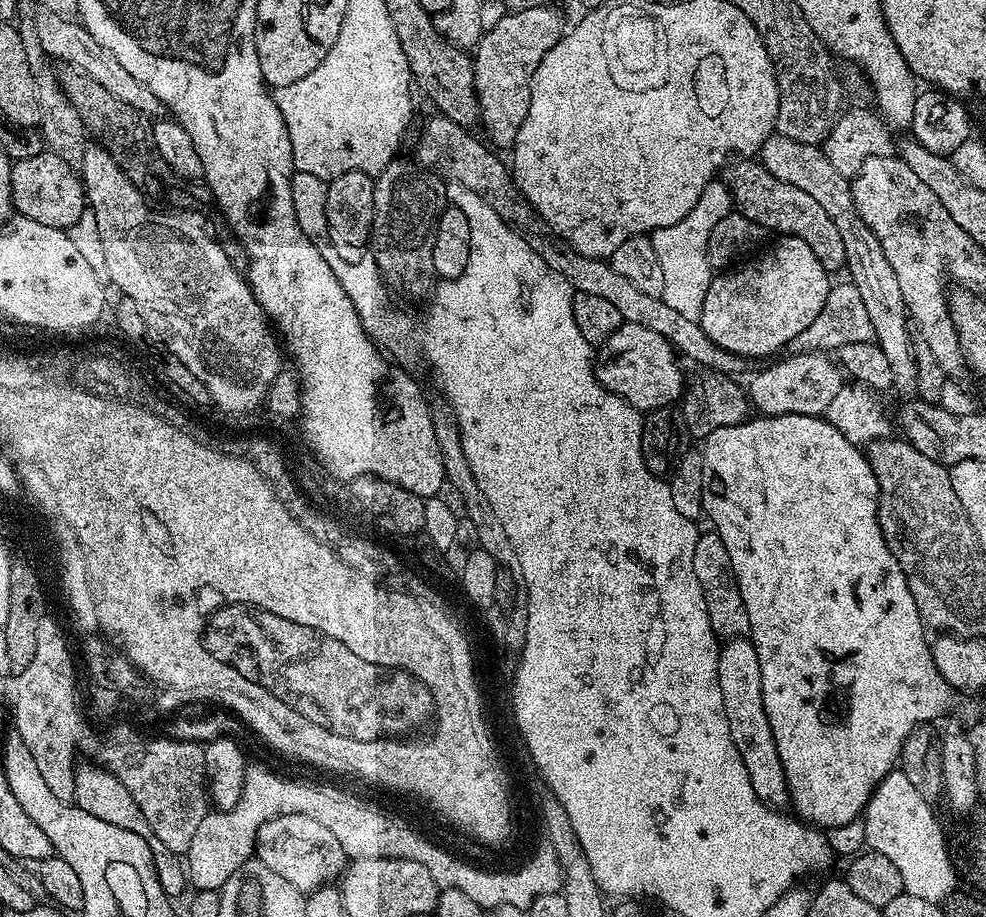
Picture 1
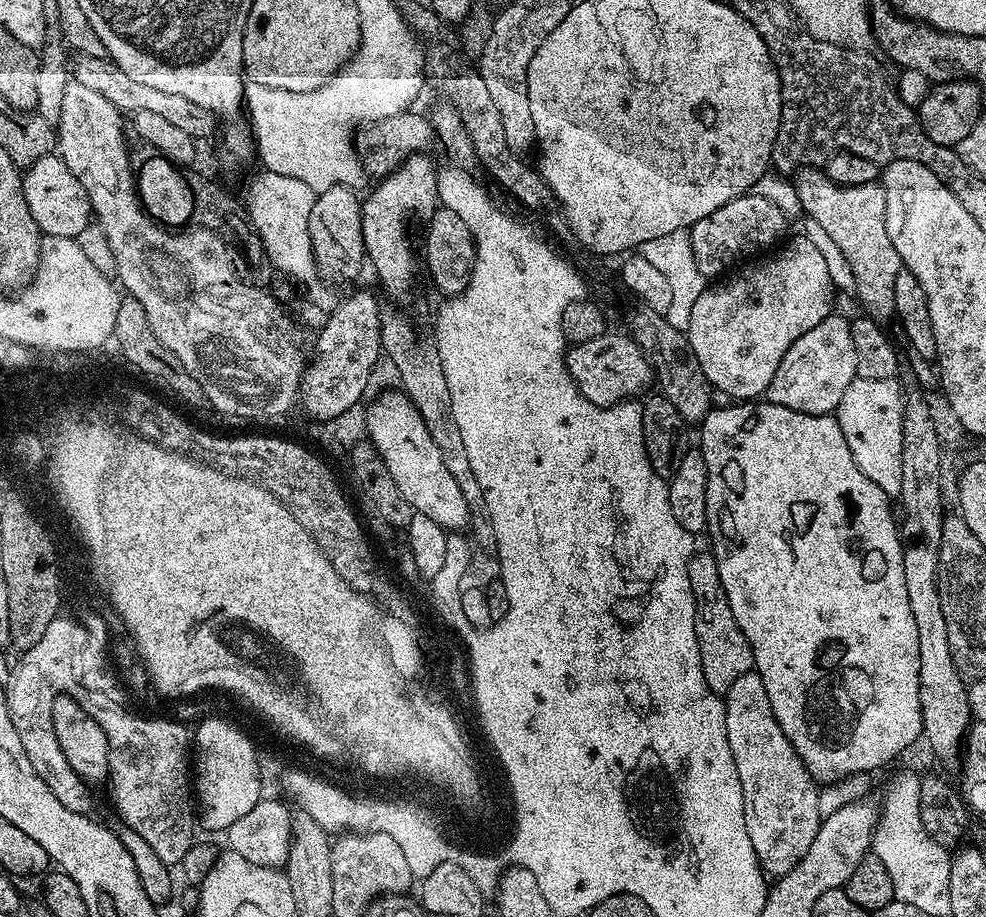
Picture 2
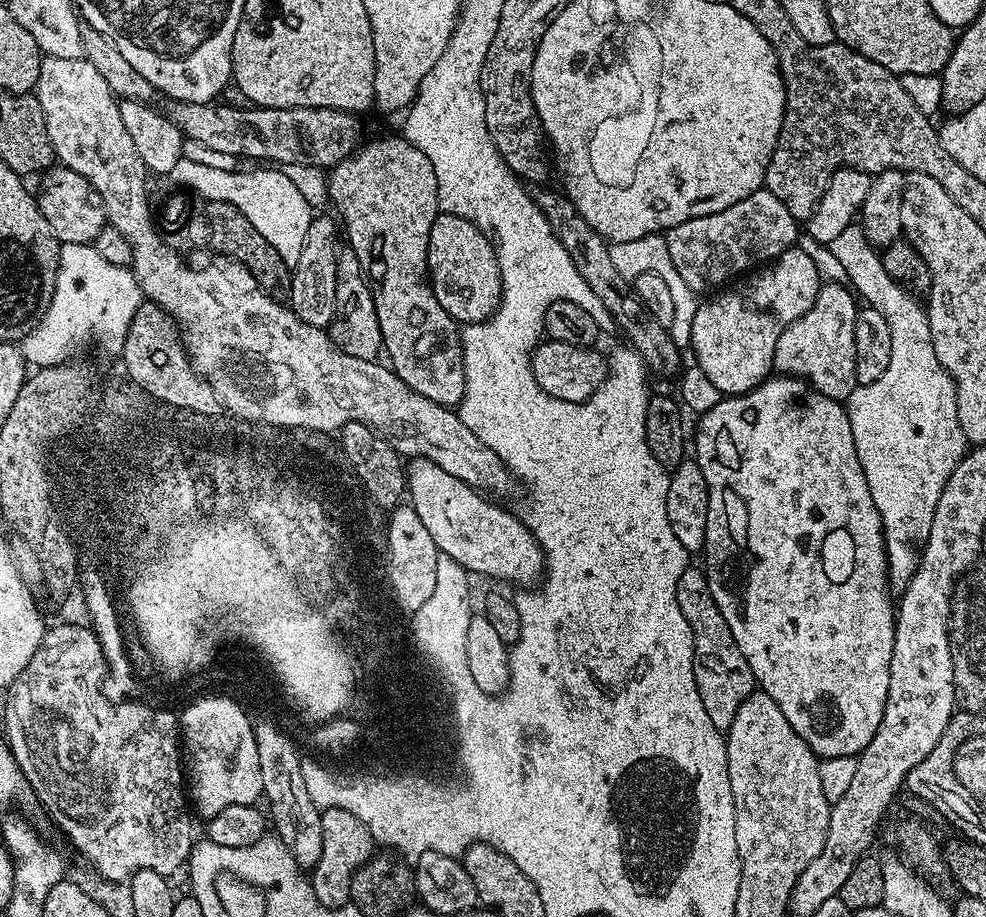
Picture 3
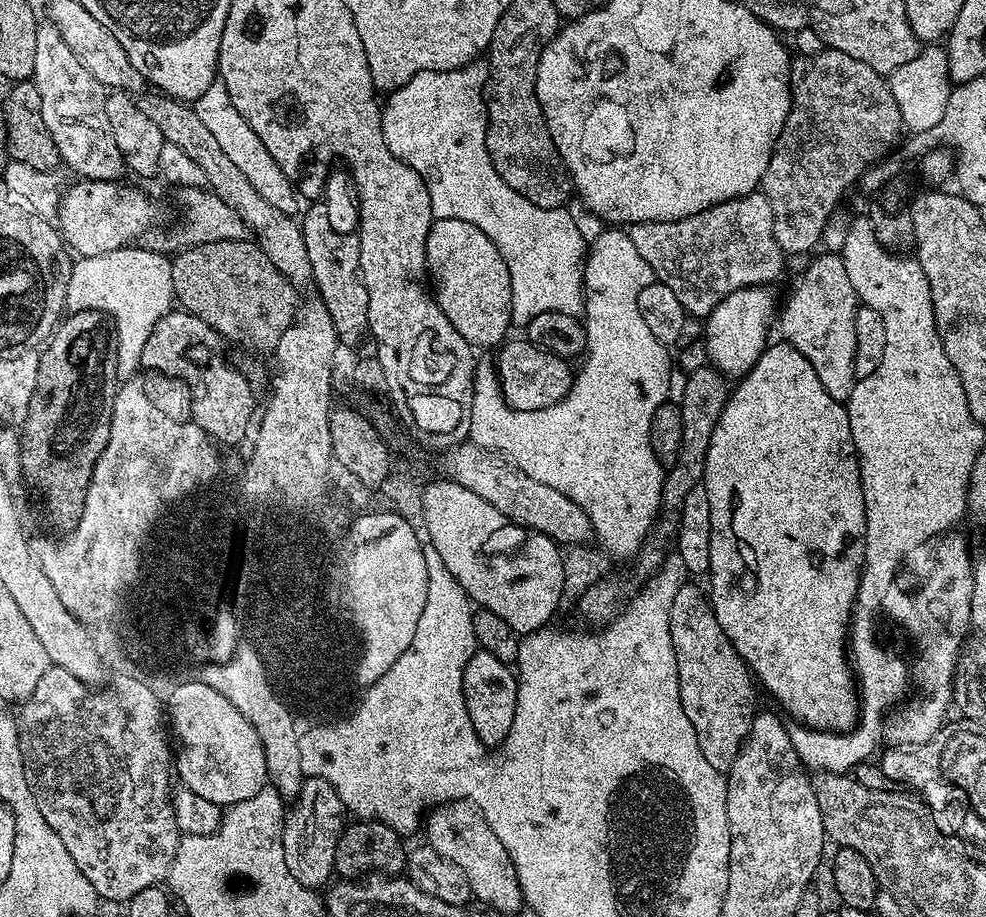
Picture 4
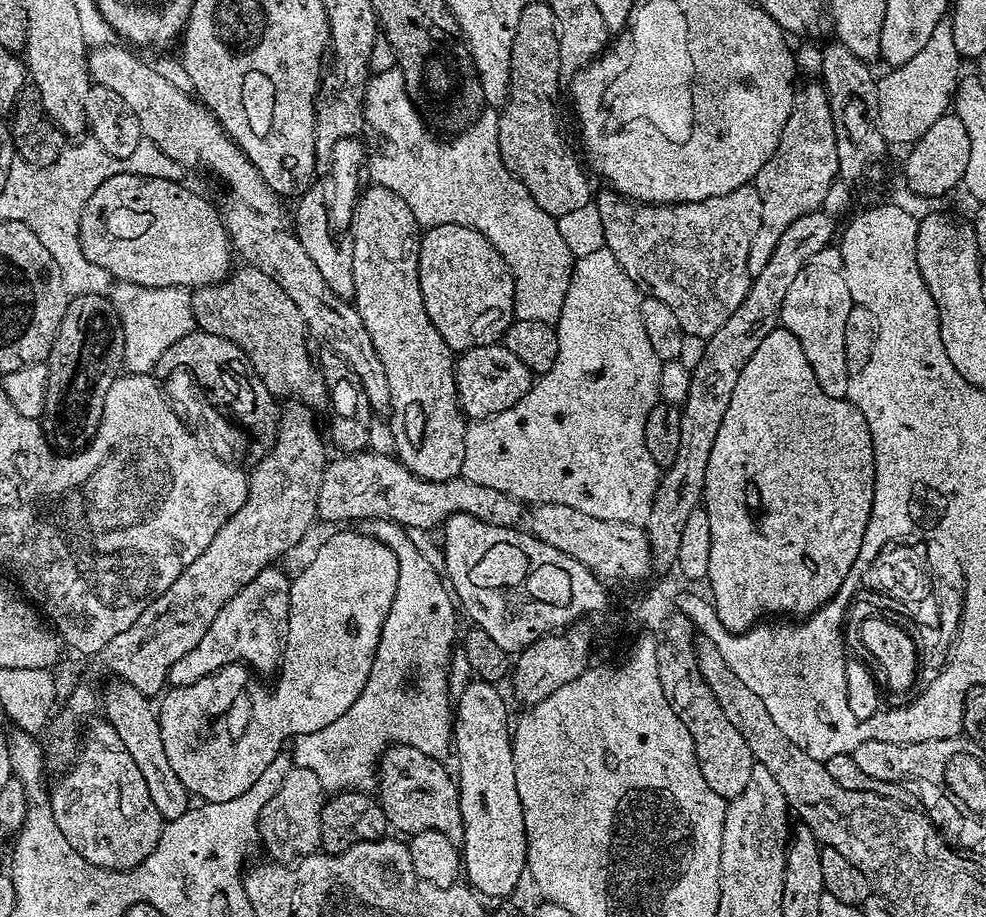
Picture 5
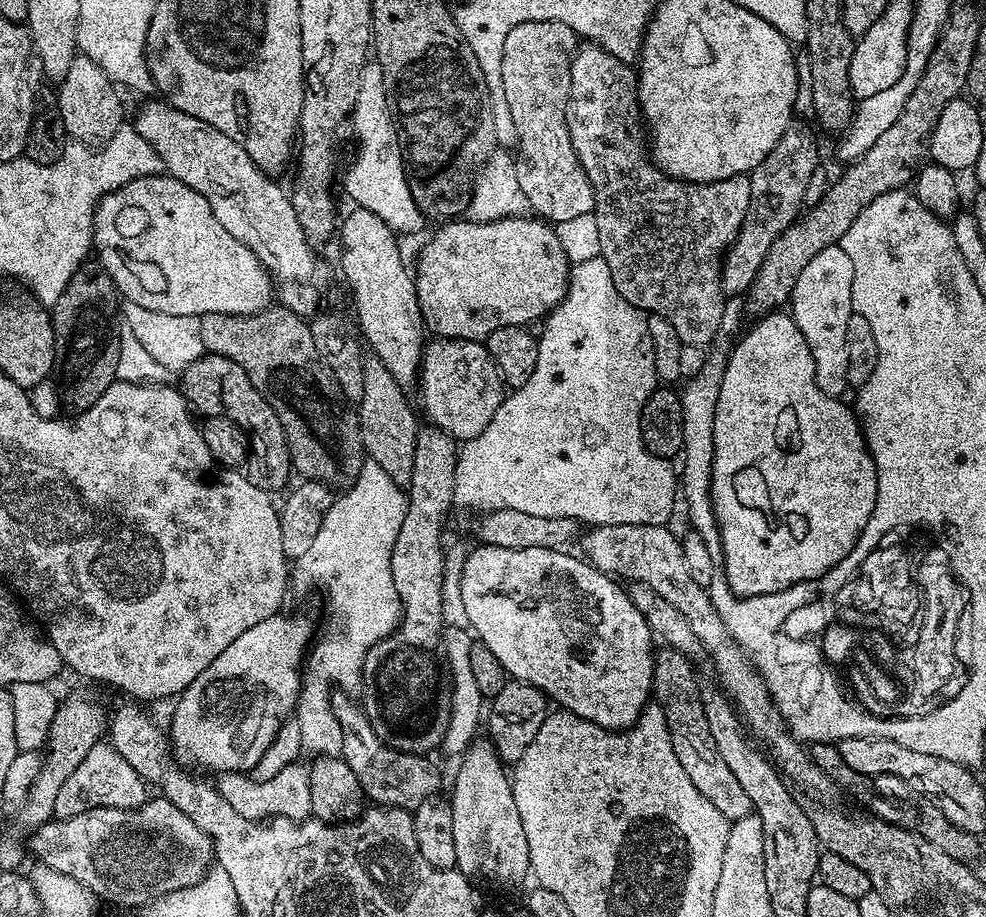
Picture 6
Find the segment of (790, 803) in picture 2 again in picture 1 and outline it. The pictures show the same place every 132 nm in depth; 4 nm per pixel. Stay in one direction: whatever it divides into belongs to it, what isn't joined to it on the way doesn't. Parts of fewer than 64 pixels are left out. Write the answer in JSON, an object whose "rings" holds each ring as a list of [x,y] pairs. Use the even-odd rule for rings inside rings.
{"rings":[[[728,638],[720,644],[718,686],[722,686],[722,702],[726,722],[730,726],[730,738],[734,738],[734,746],[738,746],[746,774],[750,774],[754,794],[769,806],[787,805],[788,783],[778,758],[774,734],[770,730],[770,718],[766,718],[766,706],[762,702],[762,666],[758,666],[758,654],[751,639]]]}

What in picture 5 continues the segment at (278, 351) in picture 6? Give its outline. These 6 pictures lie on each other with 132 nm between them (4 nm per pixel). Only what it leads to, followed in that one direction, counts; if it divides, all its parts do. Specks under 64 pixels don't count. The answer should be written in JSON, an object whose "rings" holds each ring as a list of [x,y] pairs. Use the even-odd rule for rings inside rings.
{"rings":[[[240,266],[237,272],[236,269],[229,271],[217,284],[195,289],[192,309],[196,328],[234,342],[234,346],[250,358],[272,396],[292,396],[288,398],[305,406],[317,406],[329,399],[314,352],[308,349],[308,323],[286,295],[286,290],[282,290],[270,274],[262,274],[262,270],[251,266]]]}

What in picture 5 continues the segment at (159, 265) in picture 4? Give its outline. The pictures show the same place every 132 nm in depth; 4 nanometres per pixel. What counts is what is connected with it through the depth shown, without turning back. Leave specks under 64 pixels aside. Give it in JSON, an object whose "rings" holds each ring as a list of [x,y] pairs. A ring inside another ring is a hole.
{"rings":[[[125,282],[113,283],[110,299],[120,314],[120,325],[125,334],[123,367],[129,373],[151,373],[158,358],[186,334],[196,328],[192,309],[192,292],[186,288],[147,288]]]}

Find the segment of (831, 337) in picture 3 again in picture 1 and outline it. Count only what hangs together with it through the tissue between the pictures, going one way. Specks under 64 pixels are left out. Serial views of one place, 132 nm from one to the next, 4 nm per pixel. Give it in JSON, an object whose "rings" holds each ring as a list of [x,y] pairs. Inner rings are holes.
{"rings":[[[797,352],[788,354],[785,360],[779,360],[772,362],[777,364],[754,373],[752,381],[746,384],[751,407],[765,416],[802,414],[823,417],[834,394],[838,394],[838,390],[846,383],[839,363],[823,352]]]}

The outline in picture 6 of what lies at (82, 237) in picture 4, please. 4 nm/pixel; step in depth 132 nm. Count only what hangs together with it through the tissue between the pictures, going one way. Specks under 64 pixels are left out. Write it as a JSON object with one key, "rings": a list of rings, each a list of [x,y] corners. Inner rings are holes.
{"rings":[[[170,175],[143,176],[106,194],[96,207],[92,238],[95,255],[100,255],[100,267],[110,274],[117,293],[129,304],[158,310],[158,314],[201,317],[206,314],[249,316],[273,303],[274,280],[264,264],[238,238],[226,234],[202,194]]]}

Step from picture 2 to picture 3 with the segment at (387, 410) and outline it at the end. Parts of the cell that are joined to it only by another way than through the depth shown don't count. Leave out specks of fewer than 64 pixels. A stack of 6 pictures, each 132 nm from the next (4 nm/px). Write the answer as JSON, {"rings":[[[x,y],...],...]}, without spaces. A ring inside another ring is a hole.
{"rings":[[[419,458],[413,459],[407,465],[406,492],[410,497],[410,506],[416,511],[418,518],[422,518],[422,526],[426,526],[430,538],[434,538],[437,552],[454,558],[467,573],[477,572],[480,576],[489,576],[492,580],[505,580],[508,584],[524,584],[520,586],[536,586],[541,583],[546,572],[544,551],[517,513],[515,516],[514,513],[491,504],[496,502],[485,498],[466,482],[454,478],[454,474],[446,474],[442,466],[434,466],[434,462]]]}

